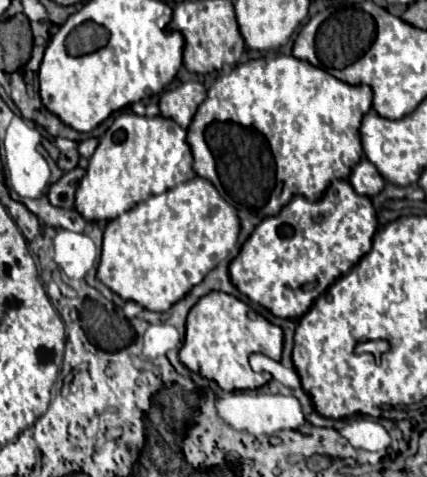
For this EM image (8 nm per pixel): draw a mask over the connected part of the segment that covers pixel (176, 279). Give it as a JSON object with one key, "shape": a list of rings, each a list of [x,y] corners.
{"shape":[[[195,176],[173,190],[149,196],[105,226],[97,280],[123,300],[133,300],[145,310],[165,312],[205,278],[217,254],[229,242],[233,248],[237,236],[237,210],[219,196],[209,180]]]}

